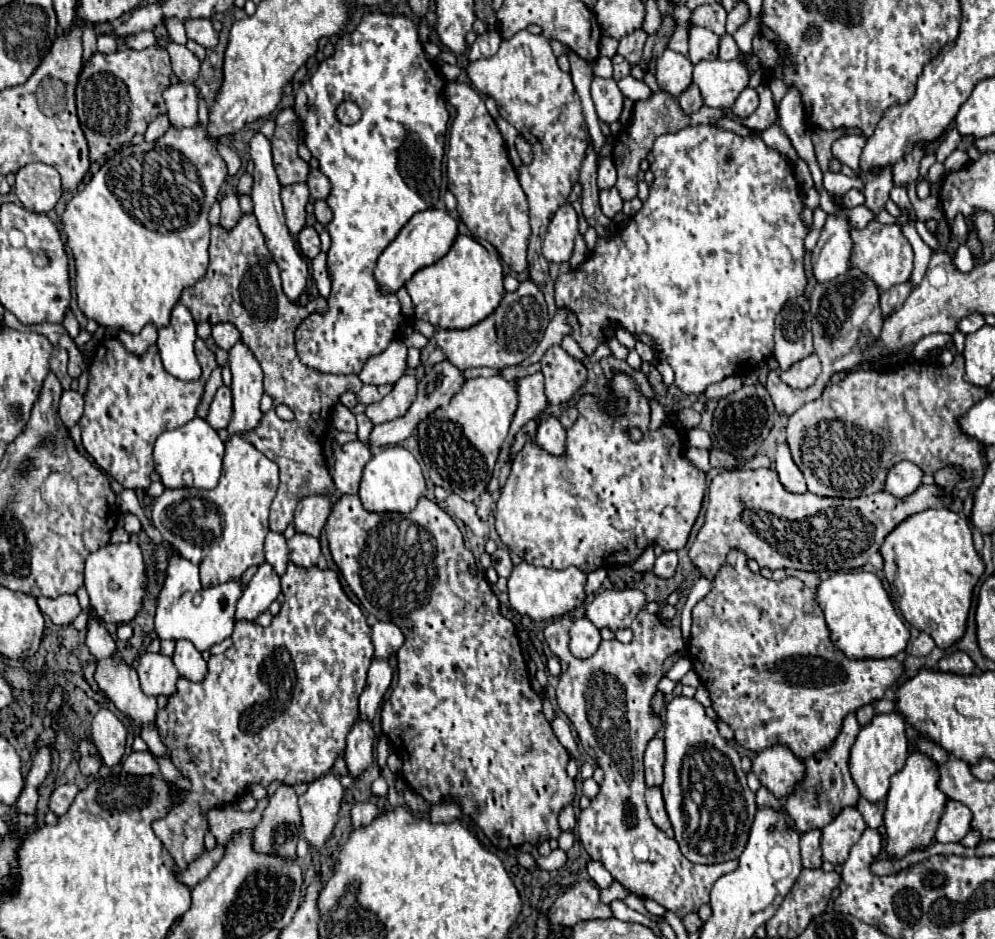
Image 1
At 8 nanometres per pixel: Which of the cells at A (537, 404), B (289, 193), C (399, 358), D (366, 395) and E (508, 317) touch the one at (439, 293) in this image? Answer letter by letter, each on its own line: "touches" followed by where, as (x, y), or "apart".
A: apart
B: apart
C: apart
D: apart
E: touches (475, 323)

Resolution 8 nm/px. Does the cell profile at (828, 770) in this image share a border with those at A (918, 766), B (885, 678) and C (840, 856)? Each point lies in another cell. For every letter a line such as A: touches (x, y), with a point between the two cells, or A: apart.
A: apart
B: touches (834, 740)
C: touches (836, 815)

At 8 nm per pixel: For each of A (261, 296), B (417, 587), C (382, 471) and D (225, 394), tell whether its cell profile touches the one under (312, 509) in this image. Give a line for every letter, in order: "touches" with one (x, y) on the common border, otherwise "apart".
A: touches (307, 495)
B: touches (328, 514)
C: apart
D: apart

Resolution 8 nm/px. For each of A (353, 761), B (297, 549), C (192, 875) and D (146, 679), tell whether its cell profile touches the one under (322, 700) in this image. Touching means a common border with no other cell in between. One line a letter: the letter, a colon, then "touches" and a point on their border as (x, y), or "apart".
A: touches (347, 735)
B: touches (301, 565)
C: touches (192, 860)
D: touches (176, 688)

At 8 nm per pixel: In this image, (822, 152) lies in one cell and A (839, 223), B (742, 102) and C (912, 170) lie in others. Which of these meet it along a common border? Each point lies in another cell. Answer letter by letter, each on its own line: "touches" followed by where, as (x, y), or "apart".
A: apart
B: apart
C: apart

